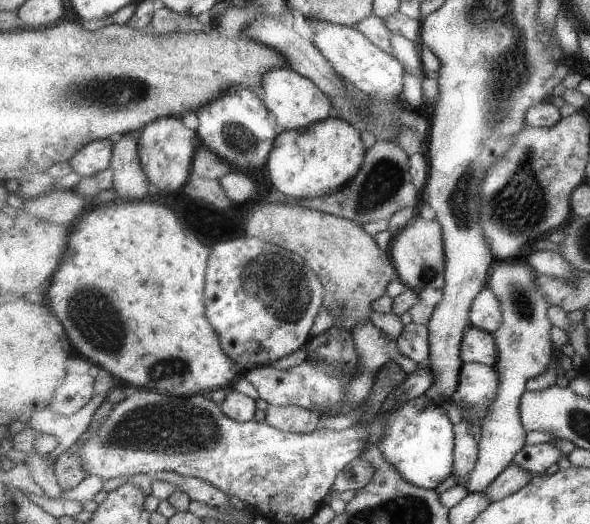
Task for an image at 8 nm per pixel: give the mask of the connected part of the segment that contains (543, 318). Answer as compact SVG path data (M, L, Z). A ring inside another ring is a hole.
M498 259L489 273L488 288L495 292L503 307L503 323L494 333L499 351L495 366L500 372L501 389L497 403L493 403L489 419L485 419L480 431L479 459L467 483L470 492L485 491L525 447L527 431L522 422L521 395L525 393L525 383L531 377L538 377L551 370L553 359L553 324L548 314L552 304L541 293L541 288L537 287L537 271L534 267L528 261L519 265Z

